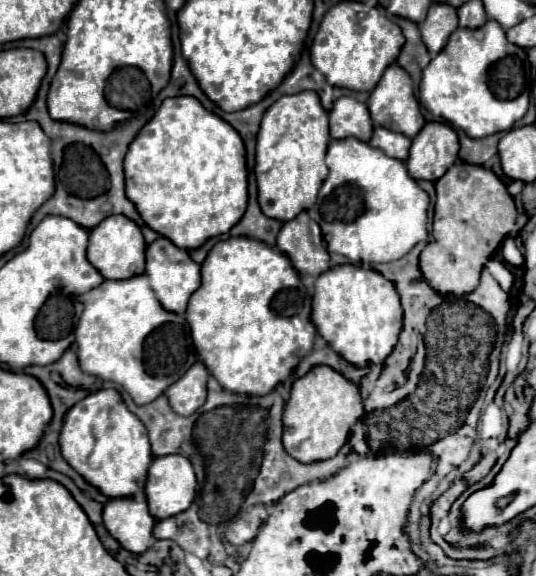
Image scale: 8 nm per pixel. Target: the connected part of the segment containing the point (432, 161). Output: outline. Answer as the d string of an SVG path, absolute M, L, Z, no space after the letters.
M427 122L417 138L413 138L407 172L415 180L435 182L457 160L459 140L455 130L445 122Z

